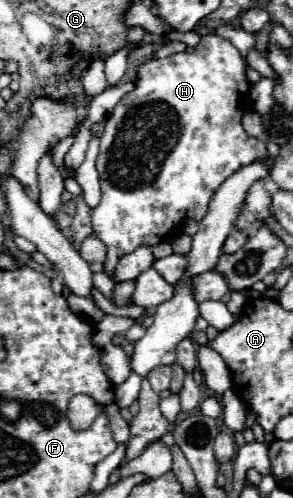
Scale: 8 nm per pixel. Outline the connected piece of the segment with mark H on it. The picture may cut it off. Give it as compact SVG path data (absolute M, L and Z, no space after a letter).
M206 34L198 48L144 62L138 66L132 82L134 90L126 92L106 118L96 160L102 200L92 212L92 228L108 248L106 274L114 270L121 256L136 250L140 244L160 244L168 236L168 228L178 228L184 218L200 222L208 212L214 192L228 176L256 160L268 160L266 142L248 136L242 128L242 116L252 106L252 84L246 78L244 56L230 40Z

